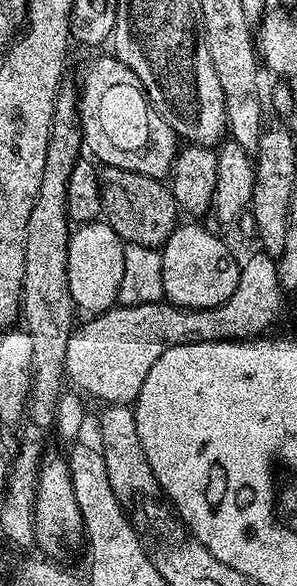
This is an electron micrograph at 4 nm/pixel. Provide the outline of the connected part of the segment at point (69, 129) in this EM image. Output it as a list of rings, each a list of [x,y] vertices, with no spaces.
[[[61,90],[56,93],[54,118],[50,126],[50,140],[46,146],[46,170],[42,170],[42,186],[38,190],[38,198],[34,202],[34,210],[30,210],[28,219],[28,237],[26,238],[26,258],[24,259],[24,287],[22,289],[22,320],[27,330],[37,327],[45,328],[60,323],[60,327],[73,326],[74,305],[68,289],[68,237],[70,221],[66,206],[66,190],[70,170],[74,170],[76,161],[82,156],[82,137],[80,134],[80,114],[78,111],[78,96],[75,91]]]

